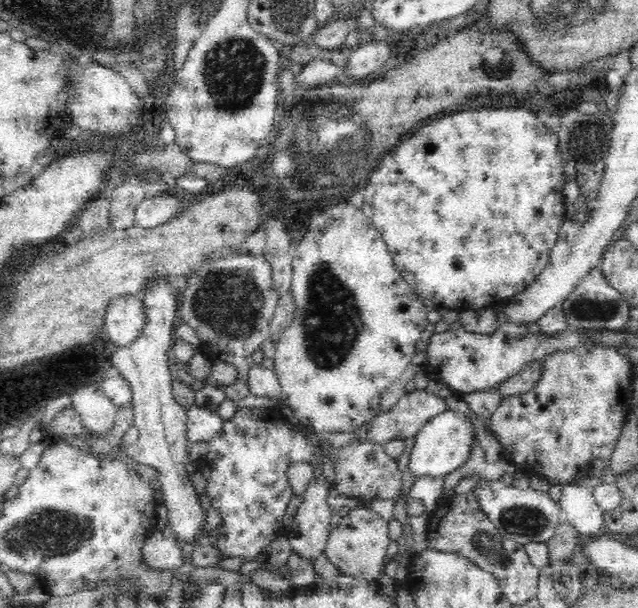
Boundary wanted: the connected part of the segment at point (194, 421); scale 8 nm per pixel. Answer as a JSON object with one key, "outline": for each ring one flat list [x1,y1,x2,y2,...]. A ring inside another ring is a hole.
{"outline":[[194,404,187,408,186,435,189,443,209,442,221,432,223,419,217,411]]}

